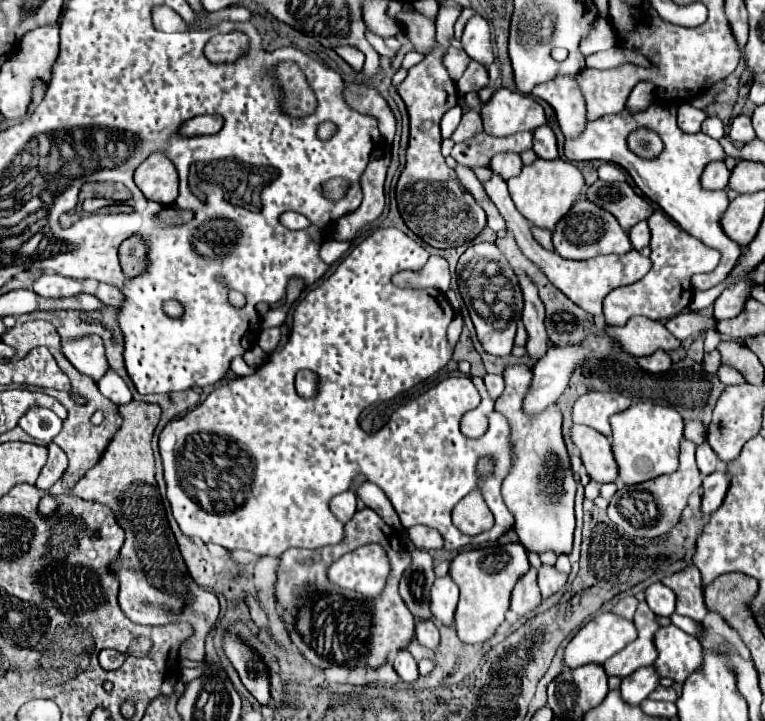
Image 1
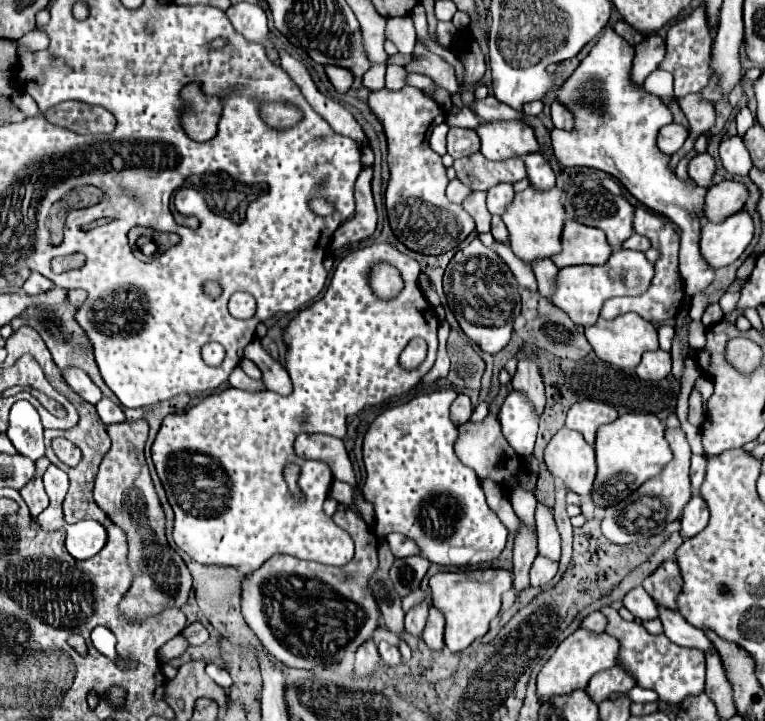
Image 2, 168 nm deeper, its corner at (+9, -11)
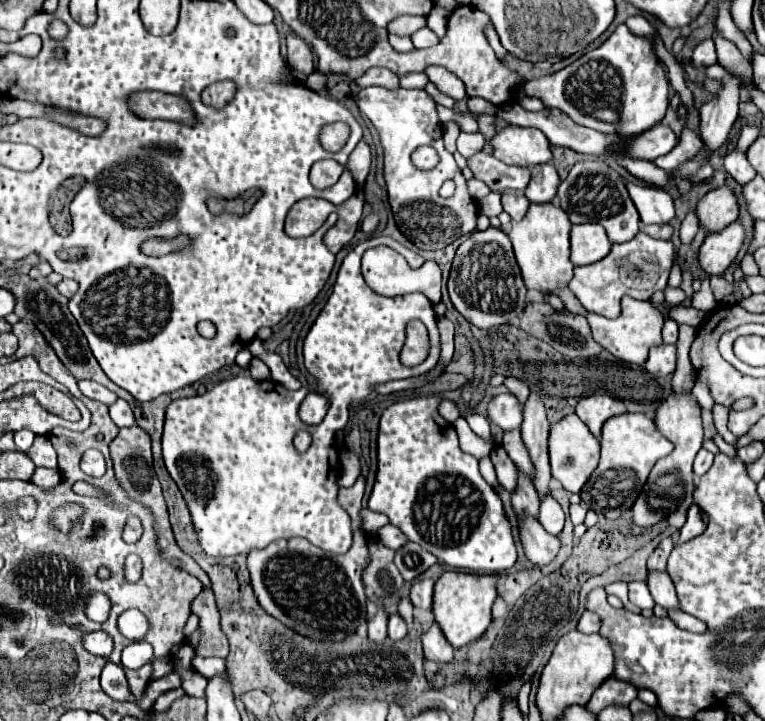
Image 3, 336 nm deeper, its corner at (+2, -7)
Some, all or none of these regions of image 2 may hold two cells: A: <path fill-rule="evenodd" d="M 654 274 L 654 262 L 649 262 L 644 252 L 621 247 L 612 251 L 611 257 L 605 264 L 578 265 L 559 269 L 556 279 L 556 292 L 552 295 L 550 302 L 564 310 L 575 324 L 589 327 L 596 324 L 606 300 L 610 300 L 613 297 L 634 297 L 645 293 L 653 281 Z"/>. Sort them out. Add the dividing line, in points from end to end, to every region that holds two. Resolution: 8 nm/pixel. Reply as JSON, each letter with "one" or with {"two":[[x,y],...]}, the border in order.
{"A":"one"}

